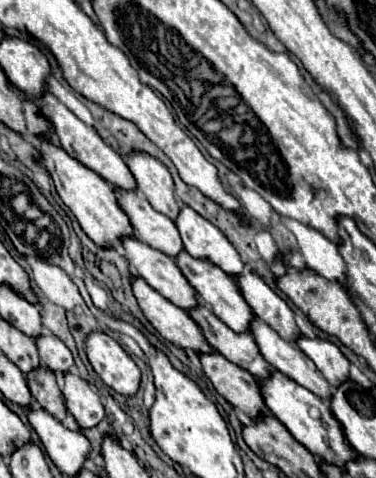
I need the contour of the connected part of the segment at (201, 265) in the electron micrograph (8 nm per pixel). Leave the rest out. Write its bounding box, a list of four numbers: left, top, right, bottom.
[176,252,256,332]

